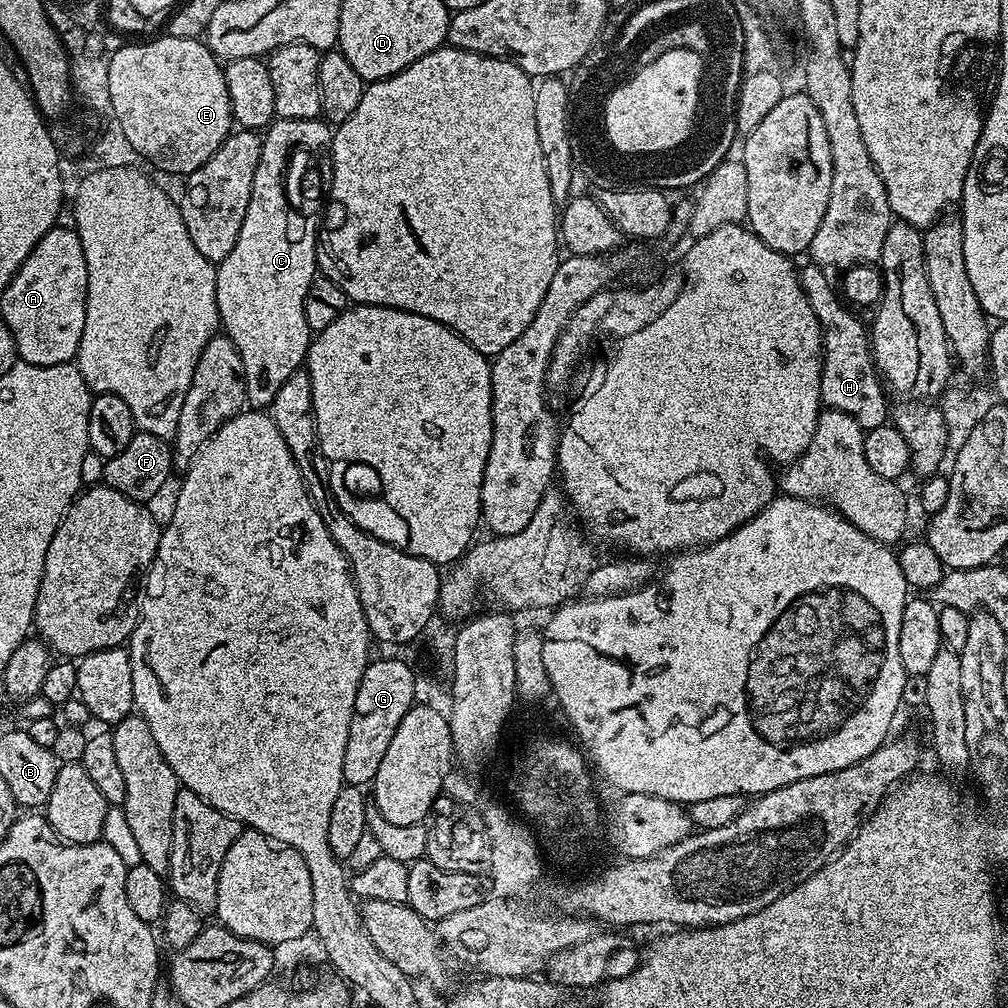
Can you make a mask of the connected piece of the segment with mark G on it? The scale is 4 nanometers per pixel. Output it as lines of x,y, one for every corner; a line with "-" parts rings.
373,659
368,669
362,674
362,682
358,682
358,698
354,698
354,714
350,718
350,734
346,738
346,754
342,758
342,774
345,785
368,786
378,774
378,766
390,747
394,738
394,730
398,730
398,722
406,718
406,714
417,703
416,676
412,668
404,660

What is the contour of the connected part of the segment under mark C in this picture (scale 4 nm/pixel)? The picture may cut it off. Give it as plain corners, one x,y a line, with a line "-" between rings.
277,118
268,125
262,136
264,141
262,158
258,158
258,170
254,170
254,186
250,190
250,206
246,206
246,218
242,218
242,230
238,230
238,242
234,242
234,250
230,250
230,254
226,254
226,258
219,261
216,270
216,301
220,315
220,328
223,335
229,336
234,342
234,346
238,346
238,354
242,358
244,367
244,395
247,403
256,410
264,410
271,406
274,402
274,394
278,394
278,390
282,390
286,378
290,378
290,374
301,371
308,359
308,347
312,344
314,333
306,322
306,290
310,290
310,282
318,275
316,219
320,216
320,207
323,206
324,200
326,204
326,193
329,191
332,179
332,133
333,129
320,118
315,120
281,120

